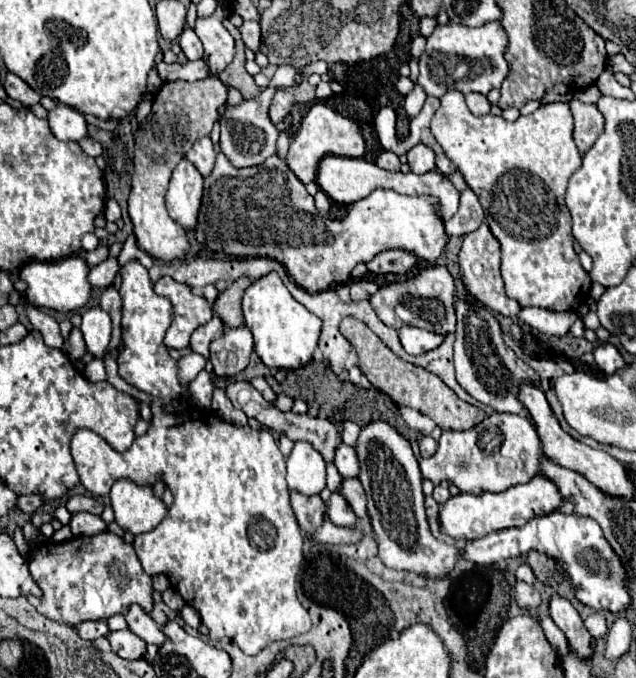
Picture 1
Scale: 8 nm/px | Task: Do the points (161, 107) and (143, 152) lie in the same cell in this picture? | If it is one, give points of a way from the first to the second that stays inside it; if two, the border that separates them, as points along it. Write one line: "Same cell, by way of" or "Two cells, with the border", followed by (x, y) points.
Same cell, by way of (153, 144)

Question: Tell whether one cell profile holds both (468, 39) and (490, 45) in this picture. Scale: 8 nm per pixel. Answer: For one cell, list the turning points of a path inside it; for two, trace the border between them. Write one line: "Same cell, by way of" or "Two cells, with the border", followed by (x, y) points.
Same cell, by way of (476, 49)

